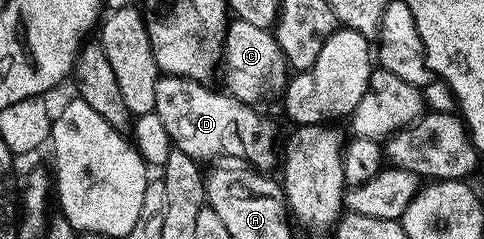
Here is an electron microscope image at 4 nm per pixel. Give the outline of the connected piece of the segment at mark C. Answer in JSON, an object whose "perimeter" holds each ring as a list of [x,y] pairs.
{"perimeter":[[[234,18],[225,28],[223,46],[223,75],[225,71],[224,90],[239,101],[250,105],[260,104],[260,99],[268,95],[280,96],[286,88],[287,64],[285,54],[277,44],[276,34],[272,30],[251,25],[247,21]]]}

